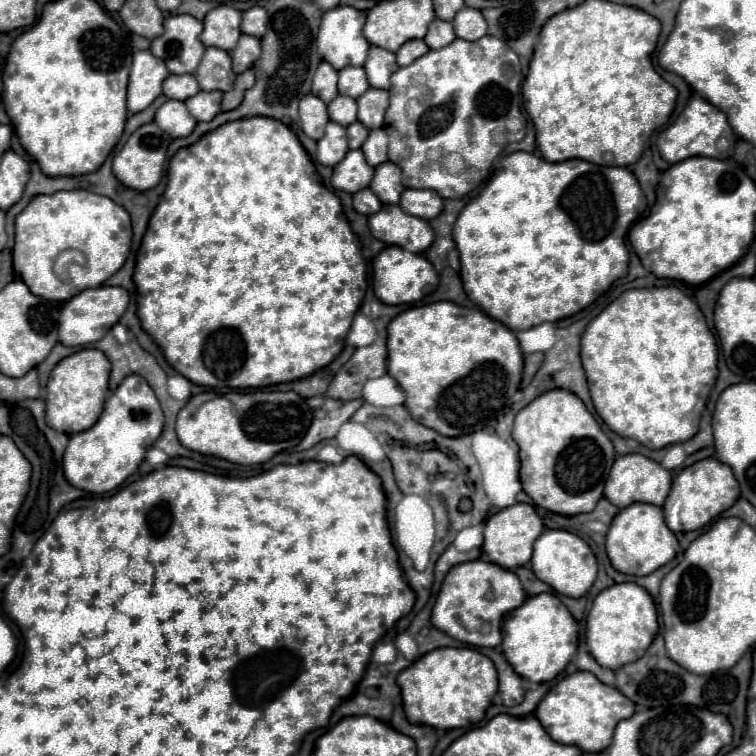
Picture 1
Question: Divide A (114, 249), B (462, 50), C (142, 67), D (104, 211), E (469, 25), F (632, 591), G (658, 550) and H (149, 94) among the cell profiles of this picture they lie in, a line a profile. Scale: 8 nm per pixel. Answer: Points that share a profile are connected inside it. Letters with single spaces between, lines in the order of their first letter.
A D
B
C H
E
F
G

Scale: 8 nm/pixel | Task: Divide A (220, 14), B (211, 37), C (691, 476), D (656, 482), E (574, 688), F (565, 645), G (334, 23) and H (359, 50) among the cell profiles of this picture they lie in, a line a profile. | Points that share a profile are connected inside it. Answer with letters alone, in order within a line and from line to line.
A B
C
D
E
F
G H

